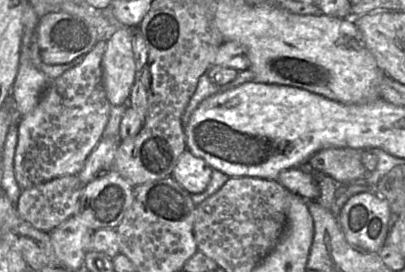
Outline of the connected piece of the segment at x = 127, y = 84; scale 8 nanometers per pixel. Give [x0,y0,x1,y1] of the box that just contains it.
[102,25,138,106]

